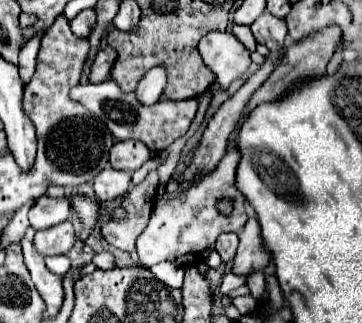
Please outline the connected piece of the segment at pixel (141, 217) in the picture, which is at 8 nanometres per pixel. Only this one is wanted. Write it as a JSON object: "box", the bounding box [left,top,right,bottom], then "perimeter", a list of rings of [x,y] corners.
{"box":[101,172,159,252],"perimeter":[[[151,172],[139,186],[133,186],[121,202],[121,208],[127,212],[125,220],[107,220],[101,226],[101,234],[111,246],[125,252],[135,250],[135,240],[145,230],[151,218],[153,202],[157,198],[157,186],[159,176],[157,172]]]}

